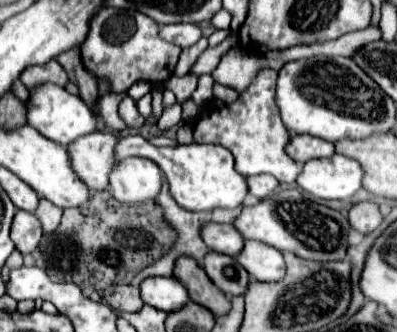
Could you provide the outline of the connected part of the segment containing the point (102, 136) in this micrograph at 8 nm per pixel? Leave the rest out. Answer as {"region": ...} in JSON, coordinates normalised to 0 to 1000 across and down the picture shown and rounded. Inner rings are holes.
{"region":[[[249,392],[214,416],[194,416],[194,428],[169,446],[184,476],[184,512],[194,512],[209,548],[219,548],[234,572],[270,572],[275,524],[295,500],[295,428],[300,410]]]}

